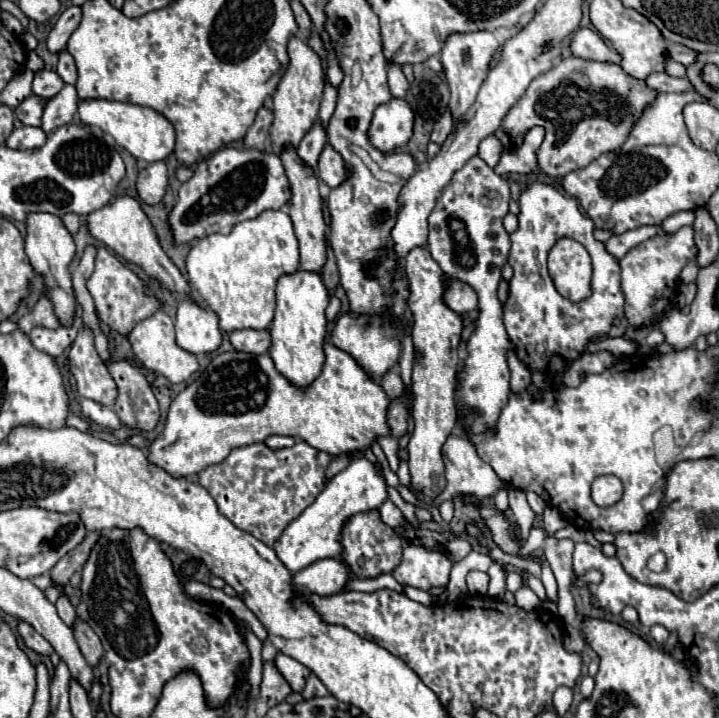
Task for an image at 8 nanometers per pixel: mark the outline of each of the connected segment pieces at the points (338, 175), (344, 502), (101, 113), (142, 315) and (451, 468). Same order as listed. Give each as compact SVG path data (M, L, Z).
M325 145L323 153L321 153L321 157L319 157L317 175L319 175L319 179L325 181L331 189L339 187L339 185L349 177L349 169L345 167L343 157L341 157L331 145Z
M365 457L353 459L349 463L349 467L343 469L339 475L335 475L327 483L327 487L319 493L319 497L295 521L291 521L291 525L287 525L287 529L283 531L279 541L275 541L273 551L277 553L279 561L291 573L297 573L303 567L307 567L319 559L327 559L327 557L339 559L339 555L341 555L339 539L341 539L341 529L343 529L345 521L355 513L377 509L383 501L387 501L387 497L389 497L387 483L385 483L381 465L371 463Z
M85 99L79 103L79 121L83 125L99 127L109 133L117 145L127 149L137 161L163 161L175 147L175 129L167 117L157 113L151 107L141 107L133 103L103 101L103 99Z
M101 247L97 253L95 271L87 279L87 289L95 301L101 321L113 323L113 331L117 331L123 337L127 337L139 321L151 317L153 313L157 313L163 307L163 303L153 293L145 291L143 279L137 277L133 269L125 267L107 247Z
M451 435L443 445L443 461L447 467L447 489L431 501L431 505L439 505L445 499L451 499L459 493L473 495L475 499L493 497L503 485L497 483L497 473L477 455L475 447L463 439L461 435Z

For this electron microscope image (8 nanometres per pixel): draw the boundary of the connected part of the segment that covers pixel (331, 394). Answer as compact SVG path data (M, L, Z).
M331 341L323 343L323 353L325 353L325 363L321 367L321 373L305 389L287 381L275 369L269 353L251 355L251 353L231 351L231 353L217 355L207 365L207 369L173 399L161 437L157 437L145 449L147 461L165 469L171 477L189 477L203 471L207 465L221 463L231 453L231 449L265 441L269 435L299 437L307 441L311 447L319 451L327 451L335 457L349 451L361 453L377 439L377 435L389 435L389 427L385 419L389 399L381 389L381 385L375 383L349 353L343 353Z

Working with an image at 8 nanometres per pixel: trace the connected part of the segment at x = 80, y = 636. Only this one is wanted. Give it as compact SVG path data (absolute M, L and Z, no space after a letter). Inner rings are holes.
M79 619L73 623L71 629L73 629L75 641L77 641L81 653L85 655L87 663L91 667L95 667L99 663L99 659L103 657L103 647L101 647L101 641L99 641L97 633L85 621L79 621Z

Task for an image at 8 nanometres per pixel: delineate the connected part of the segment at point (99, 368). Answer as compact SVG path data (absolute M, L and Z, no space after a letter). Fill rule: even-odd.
M89 327L79 329L75 341L67 351L67 357L71 361L71 373L77 379L79 395L113 407L117 399L117 385L109 375L107 365L95 351L93 331Z

